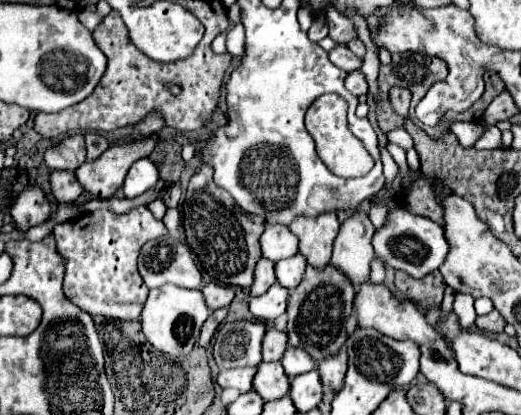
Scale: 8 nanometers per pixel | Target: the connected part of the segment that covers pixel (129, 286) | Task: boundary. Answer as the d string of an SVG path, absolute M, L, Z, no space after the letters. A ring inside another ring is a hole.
M146 205L134 207L124 215L98 209L56 225L54 233L58 252L68 257L64 295L90 315L102 315L118 321L138 319L148 287L136 269L136 257L146 241L164 237L168 233L164 223L156 219Z

